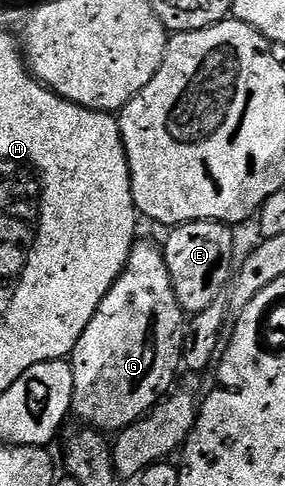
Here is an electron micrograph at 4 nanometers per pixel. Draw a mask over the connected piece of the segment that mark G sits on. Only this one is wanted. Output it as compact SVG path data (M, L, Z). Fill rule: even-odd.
M135 241L116 284L112 284L108 296L104 296L100 308L96 308L96 316L92 316L88 328L84 328L84 336L80 336L68 359L74 377L73 417L78 417L79 423L99 432L125 430L139 418L146 417L171 393L170 385L182 366L184 311L176 300L162 246L142 241Z

